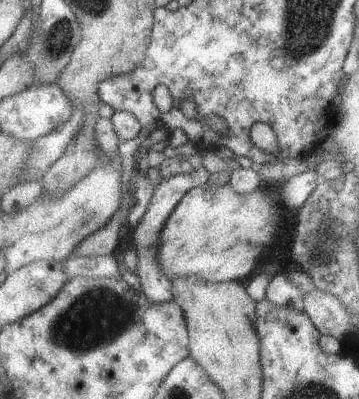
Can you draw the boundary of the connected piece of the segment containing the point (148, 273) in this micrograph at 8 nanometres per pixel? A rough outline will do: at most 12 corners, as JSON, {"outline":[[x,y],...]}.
{"outline":[[201,166],[159,183],[132,234],[142,291],[175,299],[160,258],[163,228],[191,189],[208,184]]}

